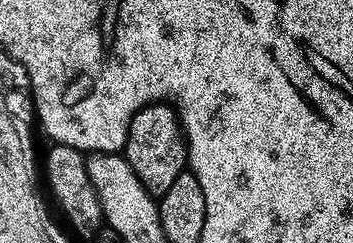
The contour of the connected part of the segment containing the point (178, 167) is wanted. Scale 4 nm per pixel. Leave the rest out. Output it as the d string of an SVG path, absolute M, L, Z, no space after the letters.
M155 103L136 111L128 127L124 156L132 171L136 171L136 179L140 179L146 190L156 199L163 197L188 165L186 135L178 119L178 110L169 103Z

